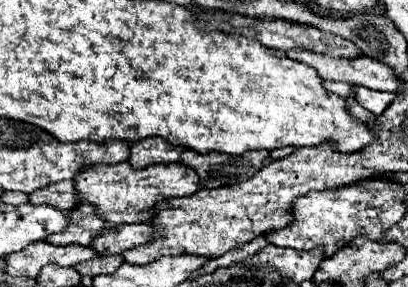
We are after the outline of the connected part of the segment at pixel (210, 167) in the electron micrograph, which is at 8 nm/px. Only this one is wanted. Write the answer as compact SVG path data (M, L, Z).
M185 150L181 156L181 164L193 168L205 188L229 186L233 182L243 182L257 174L263 168L263 162L269 160L269 152L247 152L243 156L225 156L211 152L207 156L199 156L193 150Z

